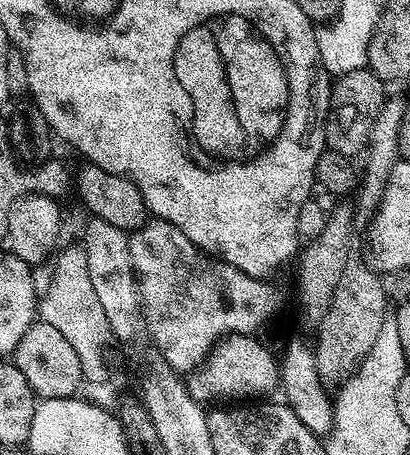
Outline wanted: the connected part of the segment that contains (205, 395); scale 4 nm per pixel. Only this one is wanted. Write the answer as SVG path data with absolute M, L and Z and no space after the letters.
M245 333L226 337L207 360L194 372L188 382L188 392L200 403L239 403L244 399L263 399L266 393L280 388L279 363L276 354L269 353L260 343L260 338Z

